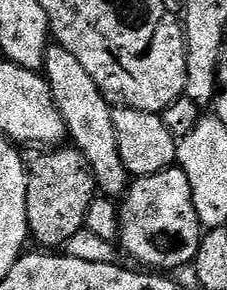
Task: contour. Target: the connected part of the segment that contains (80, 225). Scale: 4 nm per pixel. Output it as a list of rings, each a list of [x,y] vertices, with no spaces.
[[[52,146],[47,150],[36,150],[26,160],[28,170],[28,189],[26,190],[26,218],[28,231],[33,241],[37,240],[44,250],[60,250],[74,238],[74,234],[85,231],[86,212],[90,210],[90,202],[98,195],[94,170],[90,170],[90,162],[74,146]]]

